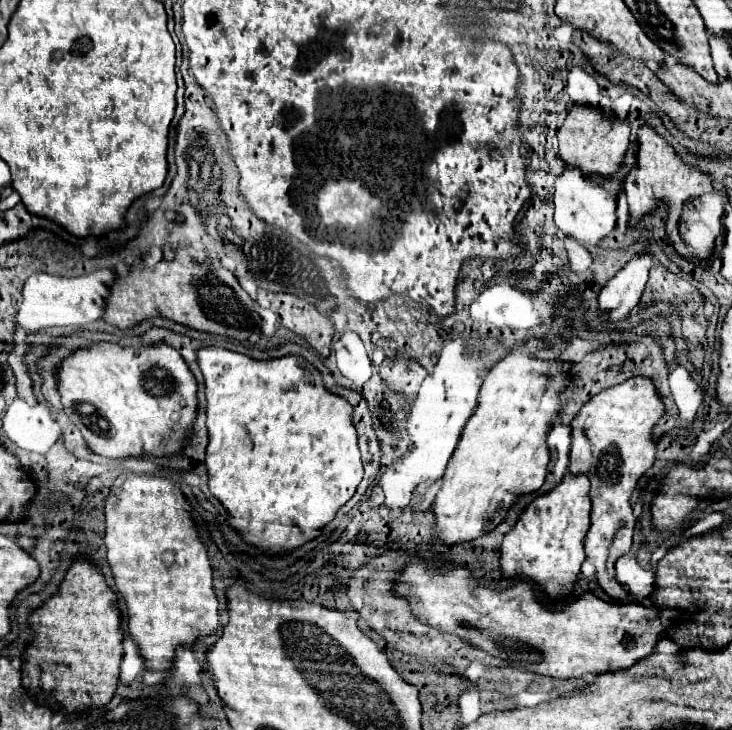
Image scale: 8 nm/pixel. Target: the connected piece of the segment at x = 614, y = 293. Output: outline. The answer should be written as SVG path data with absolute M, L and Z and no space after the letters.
M640 254L628 262L598 294L598 312L608 314L610 322L628 318L630 310L640 302L644 292L648 272L652 266L652 256Z

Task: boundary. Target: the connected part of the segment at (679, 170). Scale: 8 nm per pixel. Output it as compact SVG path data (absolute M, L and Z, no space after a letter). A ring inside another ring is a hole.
M644 124L638 130L638 168L634 168L630 172L630 176L626 178L626 200L628 200L628 212L630 212L630 220L628 226L636 228L636 224L640 222L642 216L650 214L652 208L658 202L664 202L668 206L668 218L666 218L666 236L670 240L670 244L674 246L676 254L686 258L688 262L696 264L696 258L692 258L692 252L688 246L684 246L680 234L678 234L678 218L680 212L684 208L684 200L688 198L698 198L706 192L712 192L712 182L706 174L688 168L682 158L674 152L672 146L668 146L652 126Z

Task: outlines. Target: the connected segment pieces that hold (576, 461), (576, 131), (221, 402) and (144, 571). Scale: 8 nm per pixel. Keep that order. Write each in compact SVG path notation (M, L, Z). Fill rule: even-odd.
M640 376L596 394L596 398L582 406L570 424L572 446L568 470L572 476L584 474L590 480L592 526L584 538L584 550L586 558L596 568L598 586L610 598L622 598L622 588L614 582L614 562L632 546L636 516L630 506L630 496L638 480L654 464L656 444L650 432L662 416L664 404L654 382ZM614 586L618 586L618 590Z
M572 106L562 128L558 130L558 154L566 166L582 170L584 176L600 174L604 178L614 176L624 164L624 154L628 150L630 126L626 120L616 120L604 116L600 110L590 106Z
M210 346L198 350L198 362L208 400L208 488L226 508L232 528L244 542L272 556L284 556L314 540L354 496L364 474L358 436L352 424L352 406L344 398L328 392L322 386L320 372L304 368L304 360L298 356L252 360L244 354Z
M120 474L106 498L104 542L116 590L126 600L128 634L136 642L146 670L168 672L174 664L178 646L192 646L198 638L218 630L218 600L212 588L212 566L190 514L178 508L178 484L148 474Z

